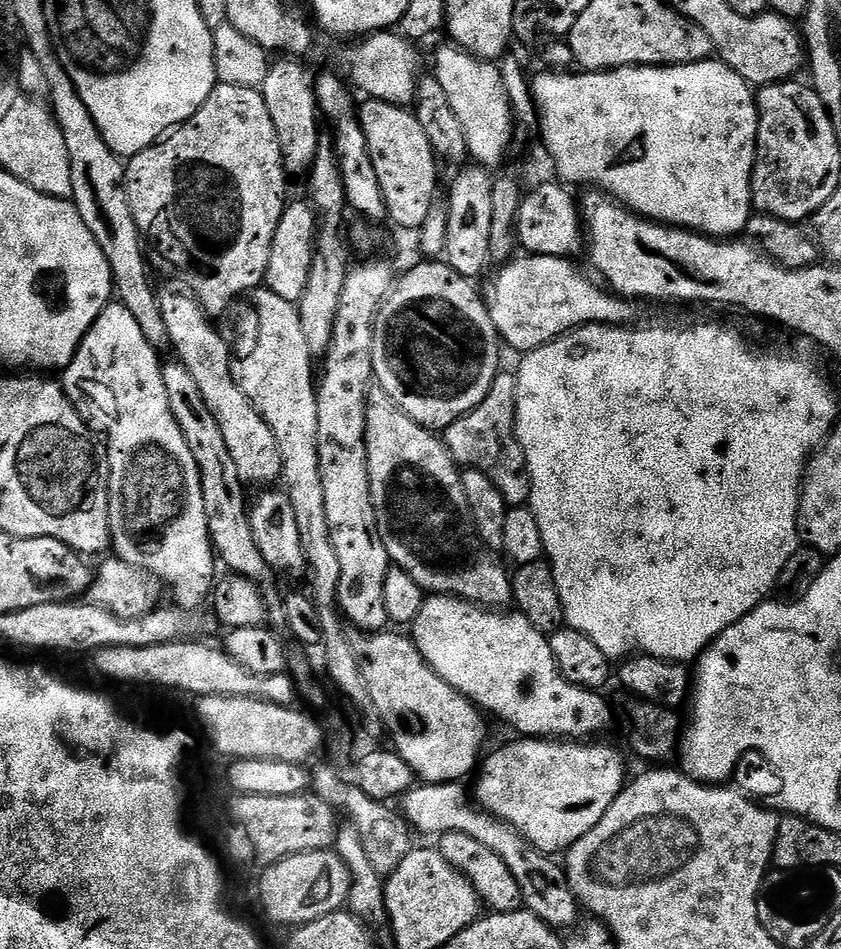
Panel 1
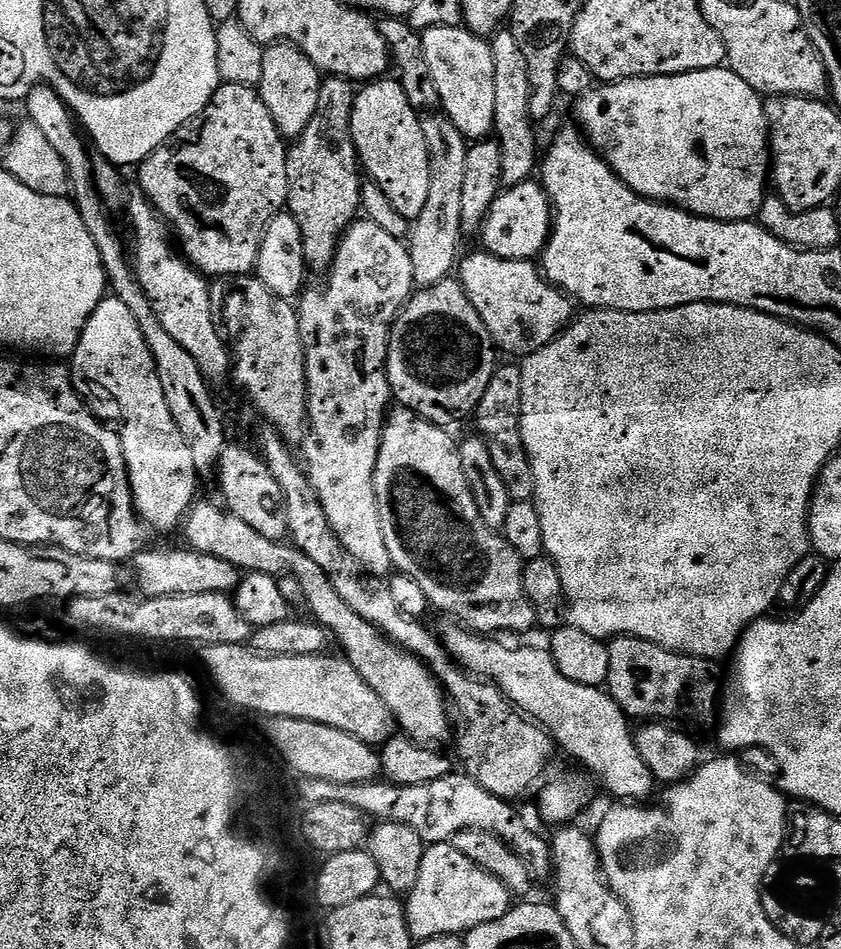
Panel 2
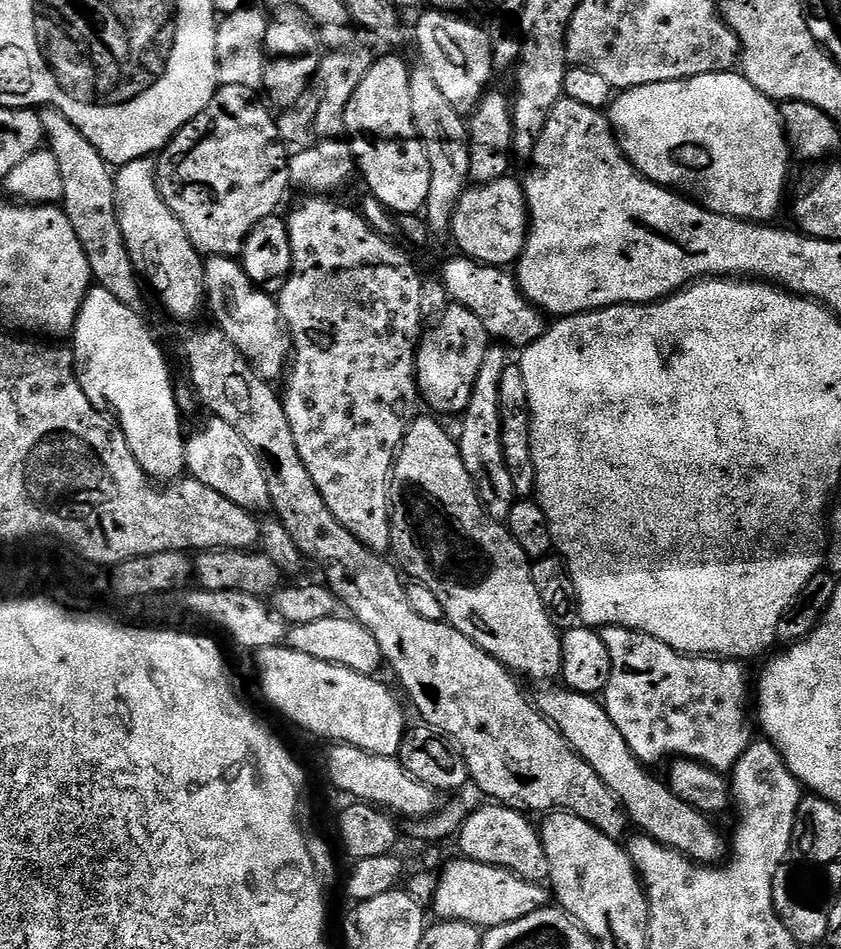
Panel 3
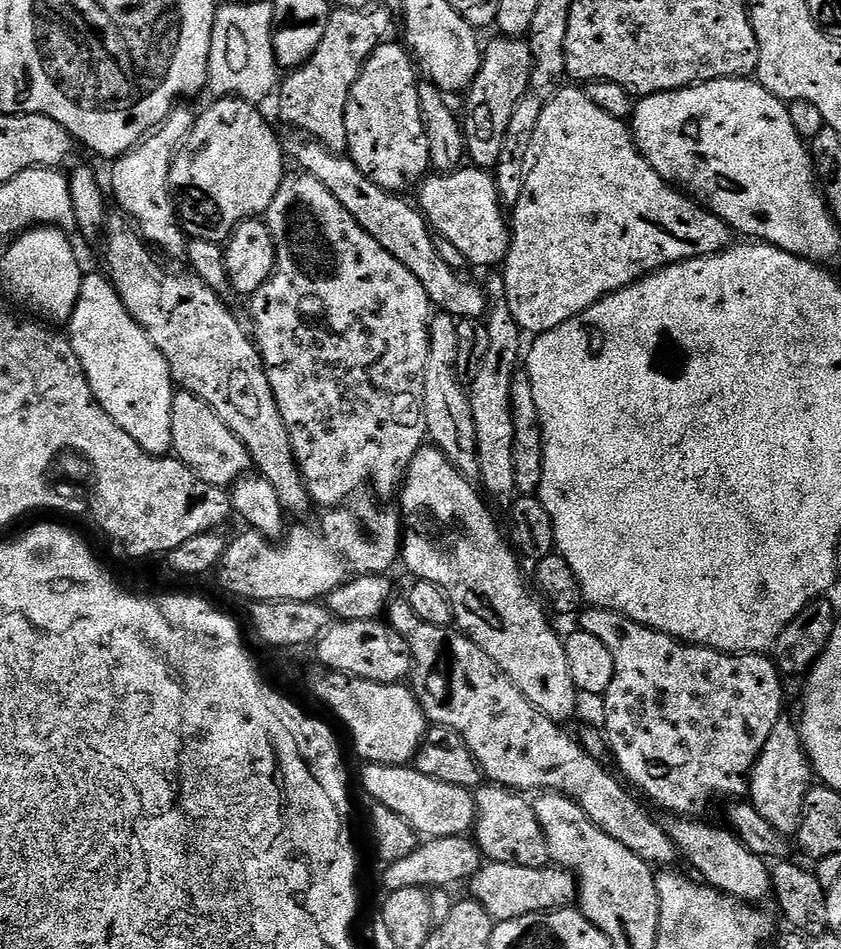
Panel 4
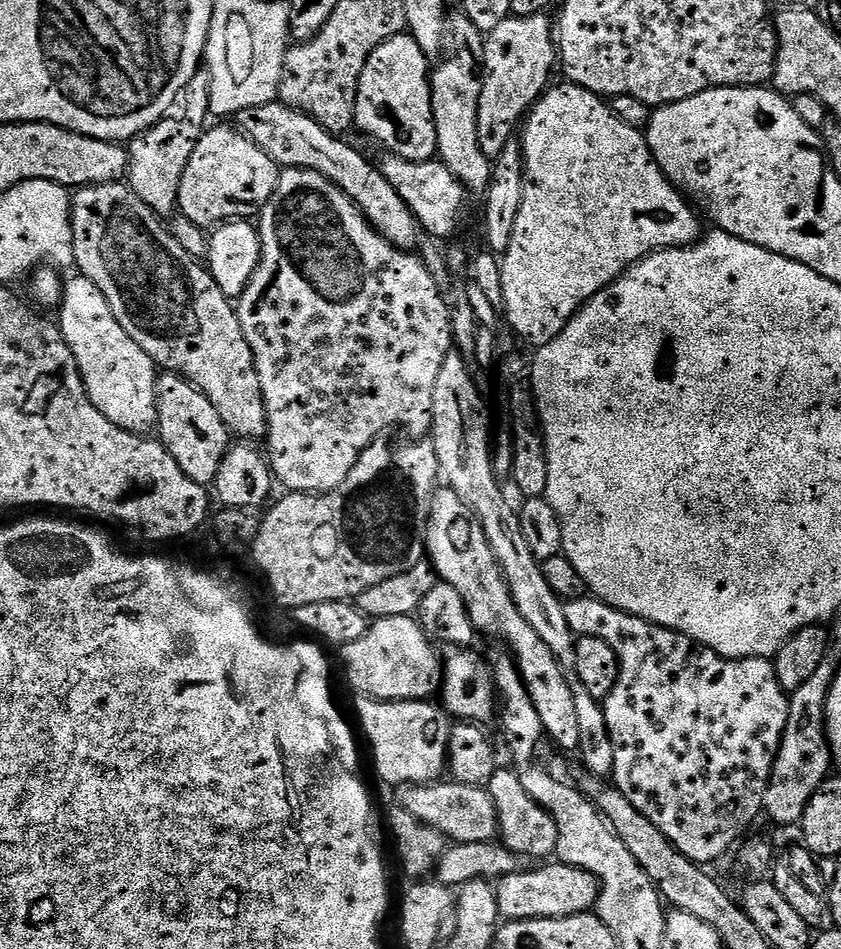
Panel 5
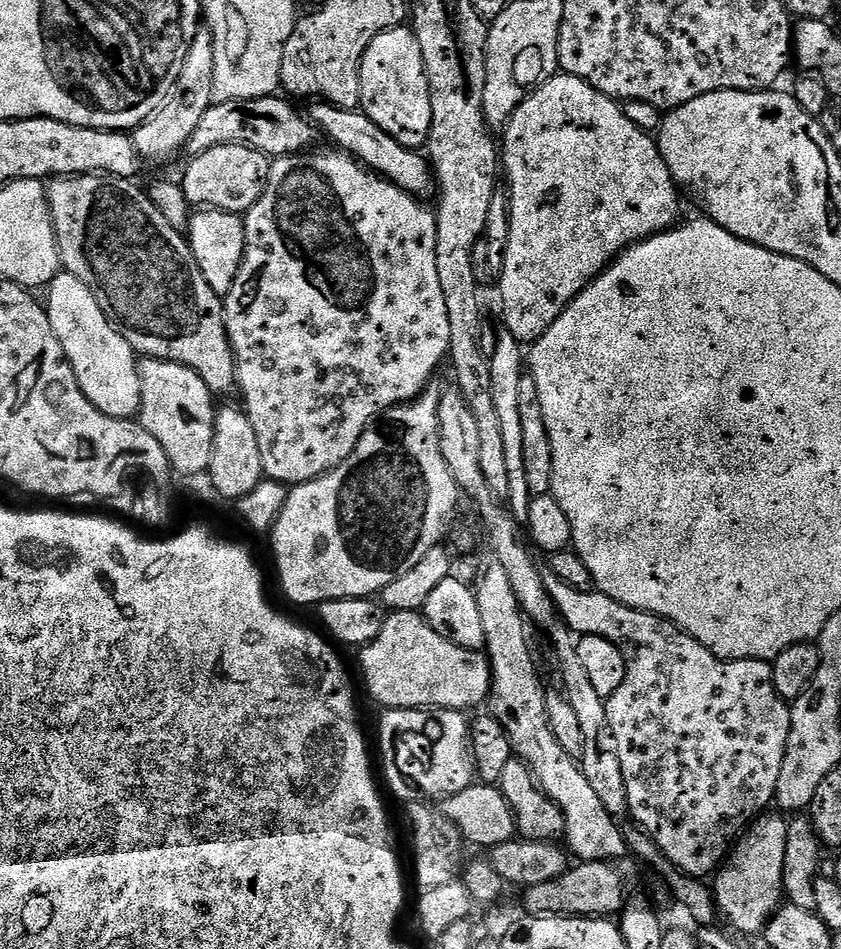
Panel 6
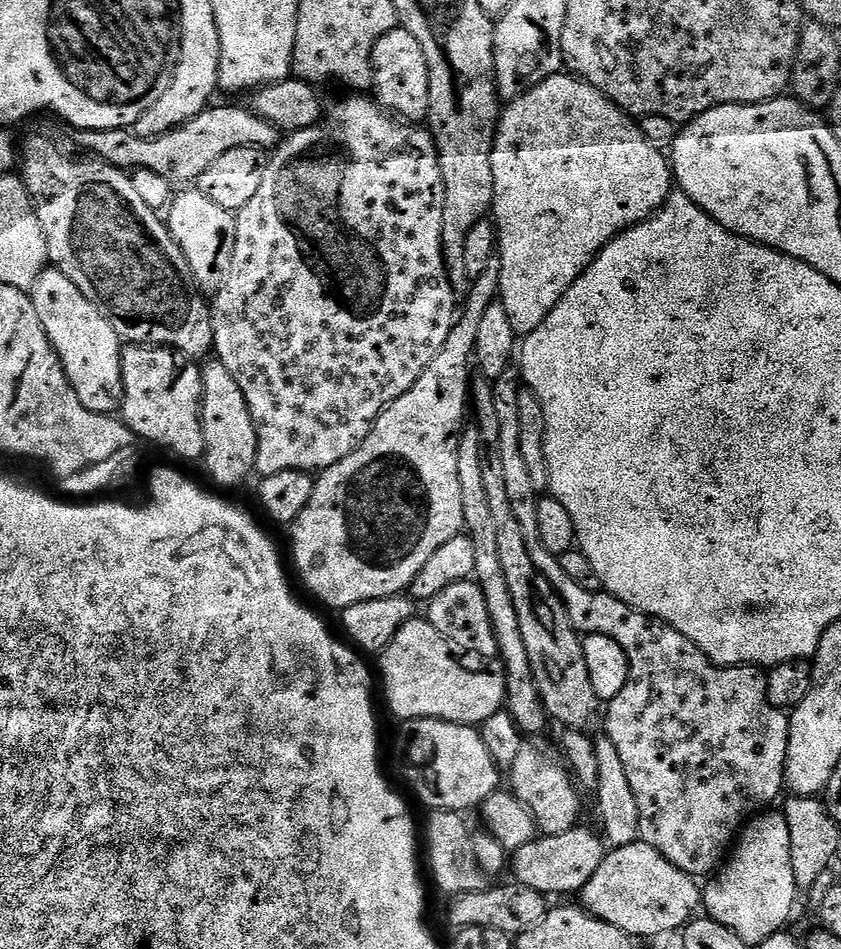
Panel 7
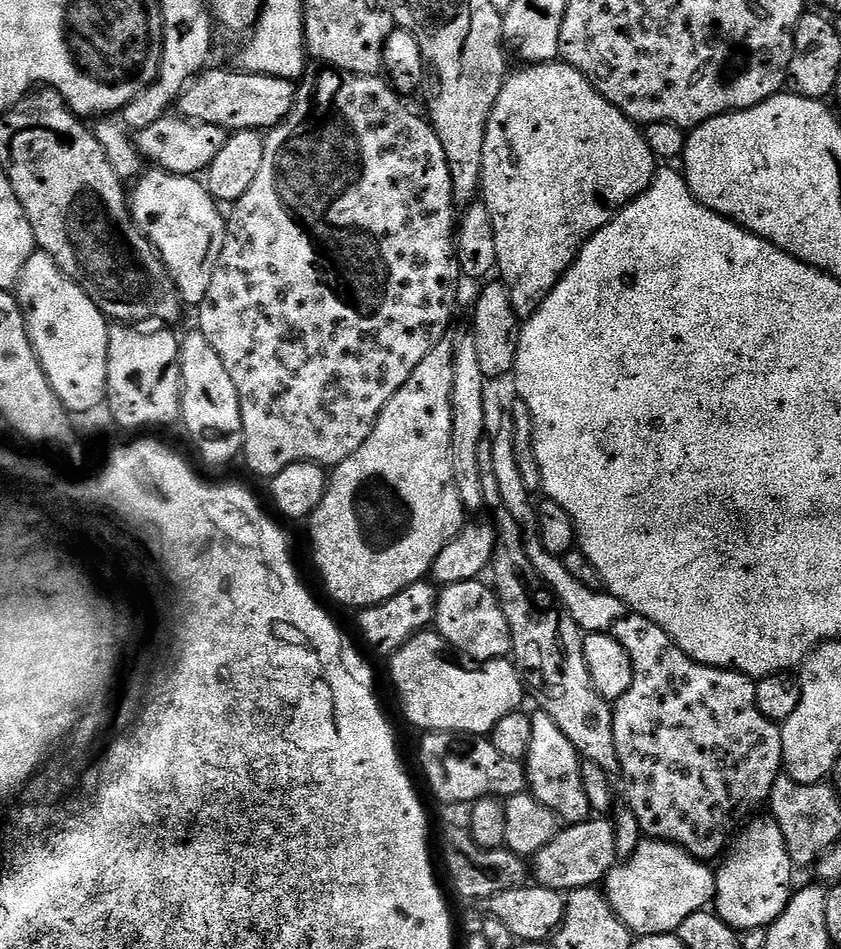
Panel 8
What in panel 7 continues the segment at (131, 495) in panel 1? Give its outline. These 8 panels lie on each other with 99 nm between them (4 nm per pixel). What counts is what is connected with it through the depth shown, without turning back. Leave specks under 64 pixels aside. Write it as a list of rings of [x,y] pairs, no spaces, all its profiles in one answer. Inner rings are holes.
[[[55,270],[44,271],[30,295],[82,406],[95,412],[115,413],[124,403],[124,386],[120,361],[122,341],[112,321],[78,290],[78,286],[74,286],[74,282],[70,282],[70,278],[66,278],[66,274]]]

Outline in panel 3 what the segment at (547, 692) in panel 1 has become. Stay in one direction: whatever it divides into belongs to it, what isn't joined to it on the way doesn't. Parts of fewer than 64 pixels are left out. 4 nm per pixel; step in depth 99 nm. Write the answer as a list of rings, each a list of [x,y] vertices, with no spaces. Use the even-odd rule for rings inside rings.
[[[557,686],[542,693],[540,697],[535,697],[534,703],[544,717],[562,733],[569,746],[595,770],[598,778],[606,782],[608,789],[620,799],[629,821],[635,827],[637,824],[640,827],[637,829],[643,835],[658,841],[662,846],[681,852],[697,864],[712,866],[725,859],[724,836],[712,825],[715,823],[694,806],[682,802],[682,798],[671,792],[661,777],[659,780],[648,773],[651,771],[641,764],[630,746],[626,746],[626,738],[622,738],[618,726],[610,722],[610,714],[597,697]]]

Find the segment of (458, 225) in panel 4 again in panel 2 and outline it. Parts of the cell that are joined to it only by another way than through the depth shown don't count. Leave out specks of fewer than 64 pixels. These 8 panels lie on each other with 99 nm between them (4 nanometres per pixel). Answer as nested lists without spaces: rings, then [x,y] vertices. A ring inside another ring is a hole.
[[[539,179],[504,188],[495,198],[478,233],[483,251],[503,260],[535,261],[543,253],[552,232],[552,204]]]

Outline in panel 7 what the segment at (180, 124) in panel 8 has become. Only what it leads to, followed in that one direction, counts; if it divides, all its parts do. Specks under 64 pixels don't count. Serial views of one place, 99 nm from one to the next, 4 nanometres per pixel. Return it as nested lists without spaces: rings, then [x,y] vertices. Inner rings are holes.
[[[210,106],[202,114],[195,116],[190,122],[186,122],[182,126],[178,126],[174,130],[170,130],[166,134],[155,136],[154,138],[142,138],[135,130],[115,128],[114,130],[98,130],[97,132],[80,130],[75,133],[76,140],[88,151],[85,153],[110,163],[115,168],[125,170],[145,168],[146,170],[154,170],[154,174],[162,174],[162,178],[173,182],[179,182],[179,180],[199,181],[200,176],[206,174],[206,170],[210,170],[210,166],[214,166],[214,162],[218,162],[218,158],[222,158],[222,154],[226,154],[230,150],[238,150],[239,148],[272,150],[280,143],[282,139],[280,129],[271,124],[270,121],[263,120],[258,113],[252,111],[251,107],[216,107]]]

